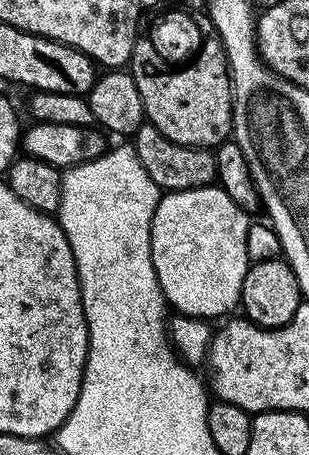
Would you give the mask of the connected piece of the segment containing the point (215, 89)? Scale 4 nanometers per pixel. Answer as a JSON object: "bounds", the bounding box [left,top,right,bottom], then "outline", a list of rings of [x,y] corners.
{"bounds":[127,35,233,150],"outline":[[[213,35],[209,44],[205,44],[205,56],[201,56],[197,68],[181,72],[181,76],[156,77],[149,73],[149,44],[141,44],[134,39],[127,71],[135,78],[135,86],[139,86],[146,121],[156,126],[171,142],[213,150],[230,139],[233,130],[233,81],[229,79],[229,59],[218,36]]]}

